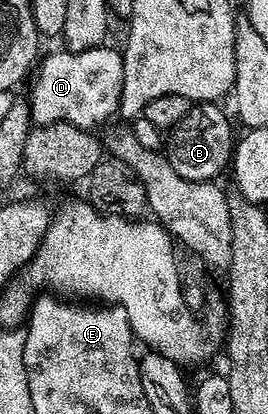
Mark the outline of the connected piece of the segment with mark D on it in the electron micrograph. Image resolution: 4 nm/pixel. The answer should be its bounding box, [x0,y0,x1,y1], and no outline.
[27,44,124,130]

